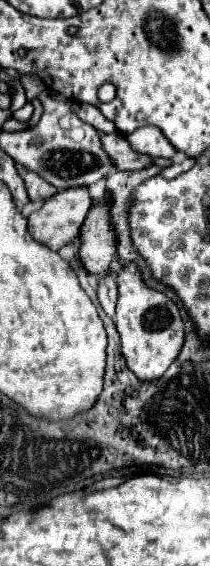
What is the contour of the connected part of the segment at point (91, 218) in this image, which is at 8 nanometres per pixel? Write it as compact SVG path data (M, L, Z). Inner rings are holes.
M105 191L103 197L91 205L79 233L81 263L97 281L105 279L111 273L113 263L119 261L117 233L109 215L111 205L113 197L109 191Z

